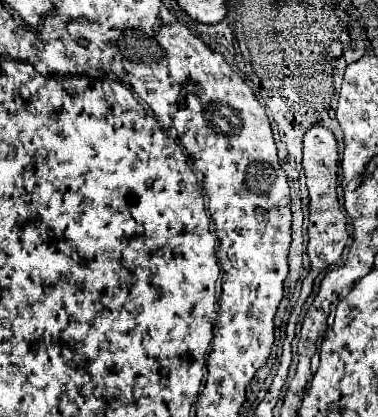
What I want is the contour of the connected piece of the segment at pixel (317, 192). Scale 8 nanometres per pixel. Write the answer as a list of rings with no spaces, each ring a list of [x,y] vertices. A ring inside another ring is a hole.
[[[312,126],[304,134],[304,158],[302,166],[306,172],[306,186],[310,192],[310,226],[308,226],[308,258],[310,258],[310,274],[304,280],[304,288],[310,288],[314,278],[334,264],[340,262],[342,250],[348,240],[346,230],[346,210],[340,208],[338,202],[338,142],[336,136],[324,126]]]

